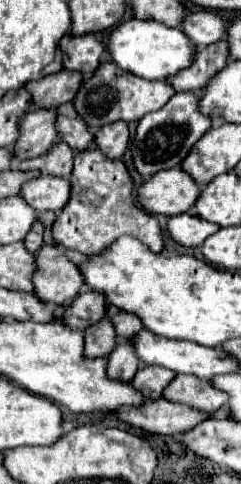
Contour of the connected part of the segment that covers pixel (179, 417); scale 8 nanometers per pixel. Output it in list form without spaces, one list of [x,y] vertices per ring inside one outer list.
[[[167,399],[147,401],[147,405],[139,405],[139,409],[117,409],[115,415],[121,423],[157,435],[179,435],[211,417]]]

